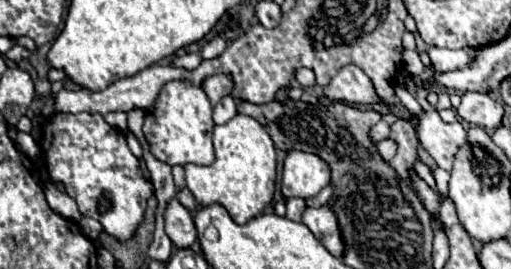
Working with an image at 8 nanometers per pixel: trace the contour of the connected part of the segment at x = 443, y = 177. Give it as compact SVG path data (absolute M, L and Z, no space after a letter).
M437 167L437 169L433 171L433 177L435 177L435 181L437 181L437 195L441 197L441 201L445 201L445 199L447 199L445 193L447 193L447 183L449 183L449 173Z

